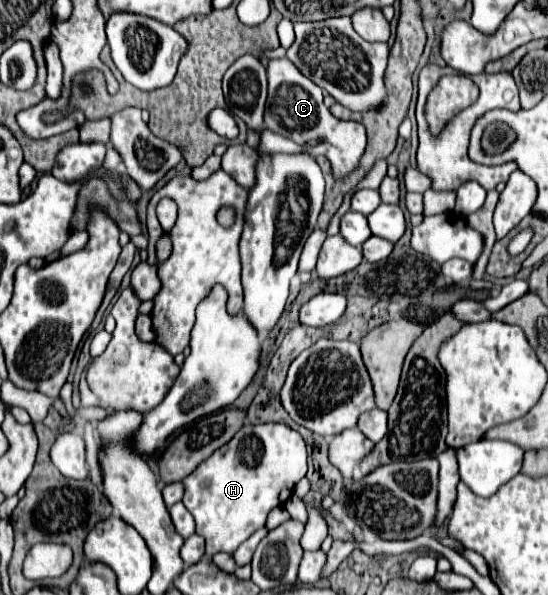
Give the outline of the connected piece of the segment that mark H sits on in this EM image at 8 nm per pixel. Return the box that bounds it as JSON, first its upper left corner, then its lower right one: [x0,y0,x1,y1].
[184,424,306,556]

